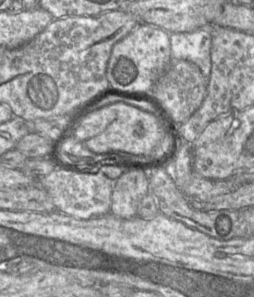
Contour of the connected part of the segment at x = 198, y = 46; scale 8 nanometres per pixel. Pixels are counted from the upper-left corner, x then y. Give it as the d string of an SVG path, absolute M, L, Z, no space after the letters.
M204 26L193 32L169 33L171 59L188 60L195 63L204 77L209 79L214 26Z

